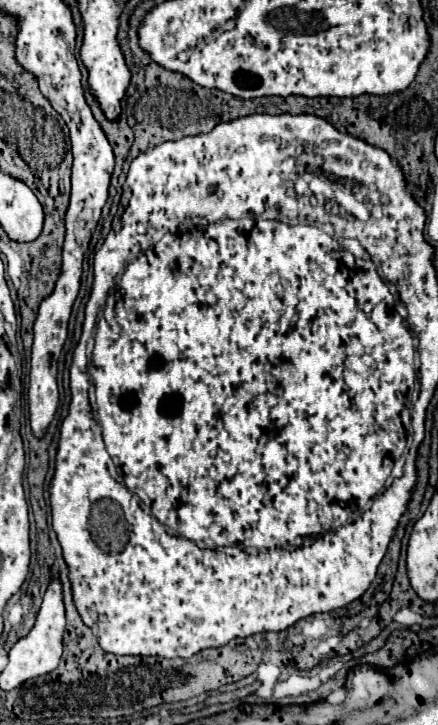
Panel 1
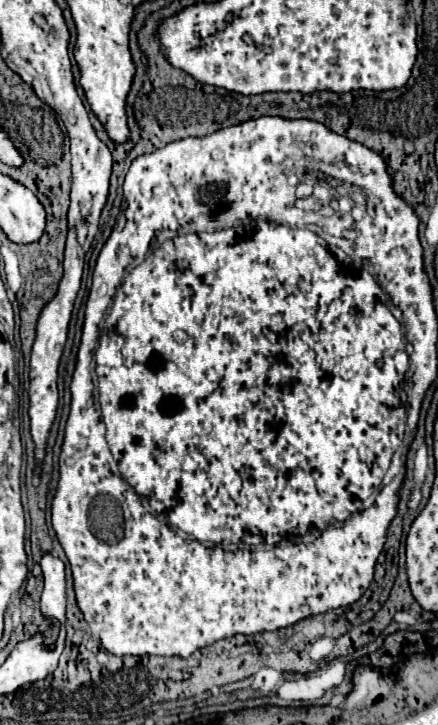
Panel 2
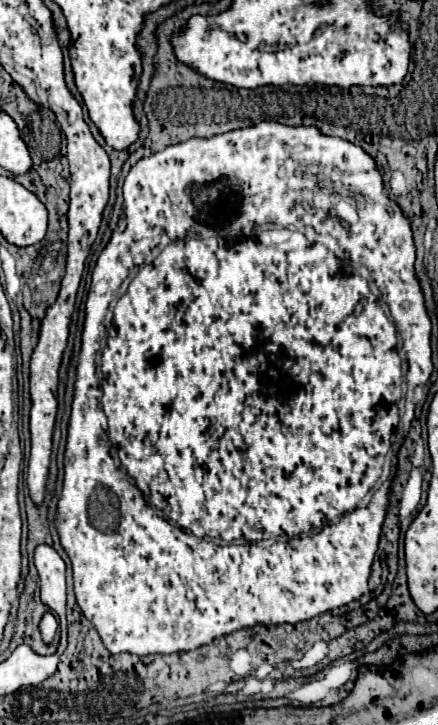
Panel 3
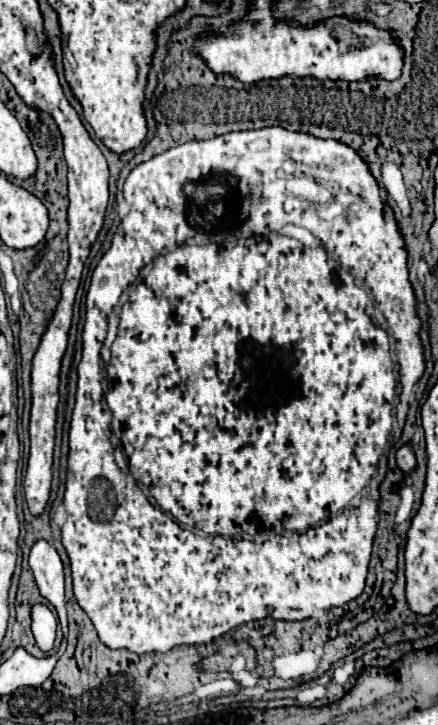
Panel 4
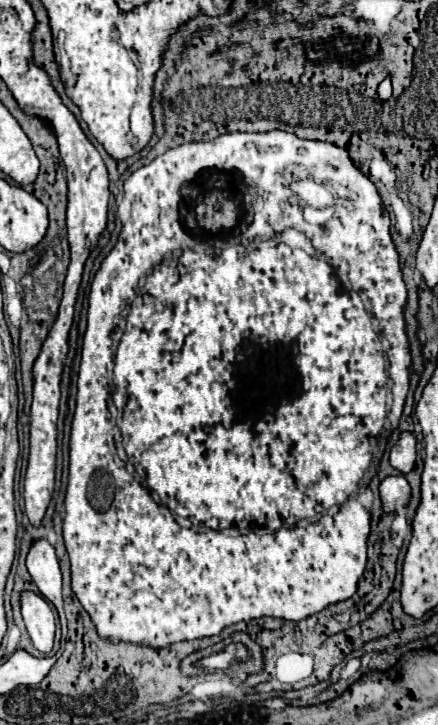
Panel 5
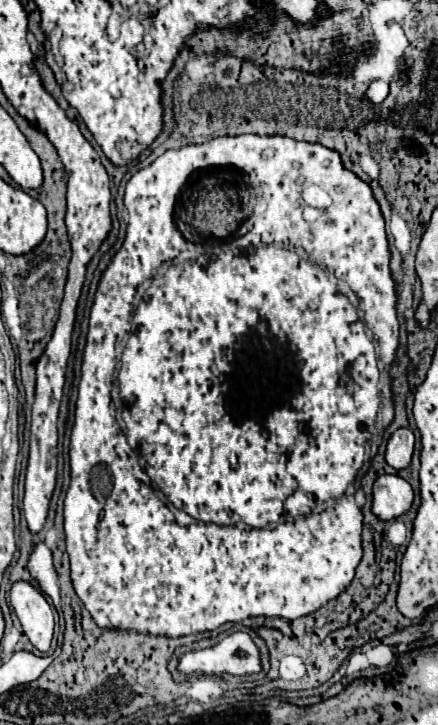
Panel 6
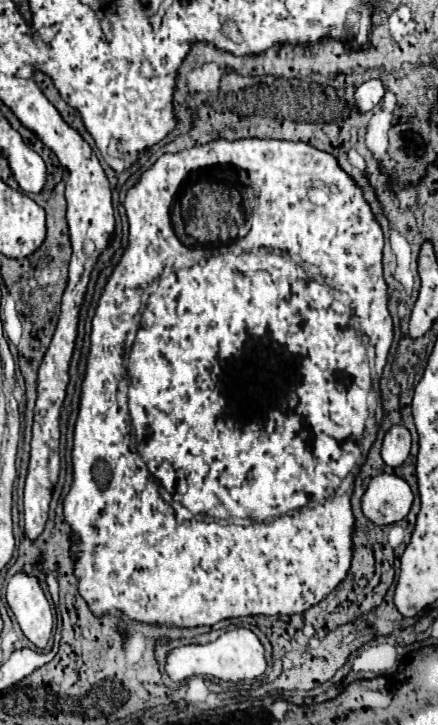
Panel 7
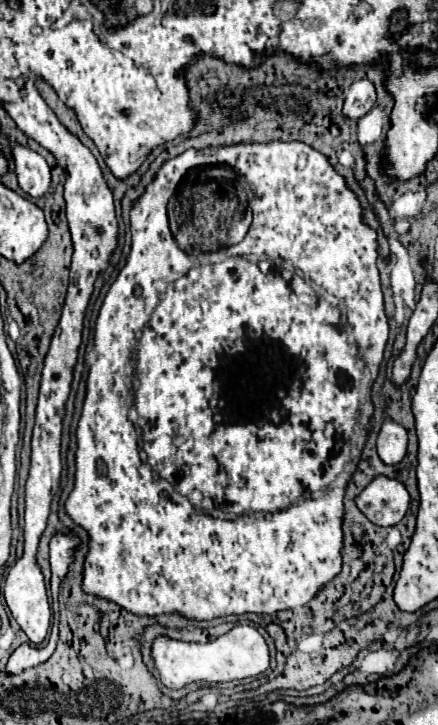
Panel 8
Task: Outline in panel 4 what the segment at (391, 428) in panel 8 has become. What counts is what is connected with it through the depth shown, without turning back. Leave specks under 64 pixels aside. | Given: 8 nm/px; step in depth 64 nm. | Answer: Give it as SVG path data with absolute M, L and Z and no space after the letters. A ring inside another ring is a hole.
M406 444L402 446L398 452L396 452L396 460L398 460L398 466L404 470L404 474L410 474L414 464L416 464L416 458L414 458L414 452L412 452L412 446Z

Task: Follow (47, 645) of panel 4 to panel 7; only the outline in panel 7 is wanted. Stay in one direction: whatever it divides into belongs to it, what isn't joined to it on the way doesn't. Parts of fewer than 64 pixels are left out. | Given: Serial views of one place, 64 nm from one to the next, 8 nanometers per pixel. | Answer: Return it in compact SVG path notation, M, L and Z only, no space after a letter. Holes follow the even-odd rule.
M16 574L8 582L6 600L8 600L8 606L12 608L24 636L34 646L46 648L46 644L52 636L54 616L52 616L52 608L46 600L38 580L28 578L26 574Z

